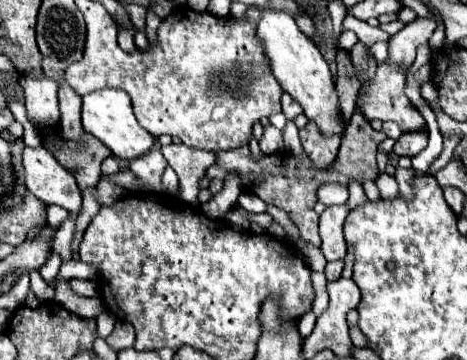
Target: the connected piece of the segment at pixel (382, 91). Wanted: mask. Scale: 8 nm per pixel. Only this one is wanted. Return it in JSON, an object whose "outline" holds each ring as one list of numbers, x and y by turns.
{"outline":[[377,66,377,76,369,86,369,92,363,100,357,102,357,108,369,118,381,121,397,122,402,132,425,130,423,116,409,106,409,98,403,92,407,70,399,70,399,66]]}

